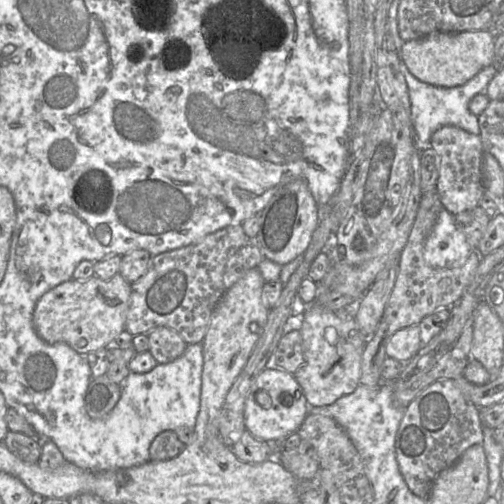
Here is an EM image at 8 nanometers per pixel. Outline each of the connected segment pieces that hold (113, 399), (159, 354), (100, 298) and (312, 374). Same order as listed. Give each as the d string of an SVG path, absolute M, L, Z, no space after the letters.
M107 375L91 378L85 394L85 409L91 419L109 416L121 396L121 385L112 382Z
M158 327L147 333L149 352L158 364L170 363L183 355L187 343L173 329Z
M121 274L109 280L93 276L86 280L71 279L44 293L36 302L33 326L46 343L65 343L86 356L100 348L107 348L126 327L130 307L131 284Z
M315 300L308 305L304 314L289 329L299 330L302 337L302 349L304 363L292 374L299 385L310 407L320 407L333 404L339 398L353 393L360 385L361 359L366 343L366 338L362 333L355 319L346 319L336 315L334 312L318 304Z

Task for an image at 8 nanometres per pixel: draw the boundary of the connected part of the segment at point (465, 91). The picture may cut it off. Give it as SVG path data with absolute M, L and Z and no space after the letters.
M401 58L400 70L408 87L411 103L411 125L414 132L415 145L430 144L432 134L445 125L456 126L475 135L480 134L478 116L469 111L468 104L477 94L485 93L489 82L497 72L494 66L484 67L465 84L451 88L437 87L418 80L410 73Z

